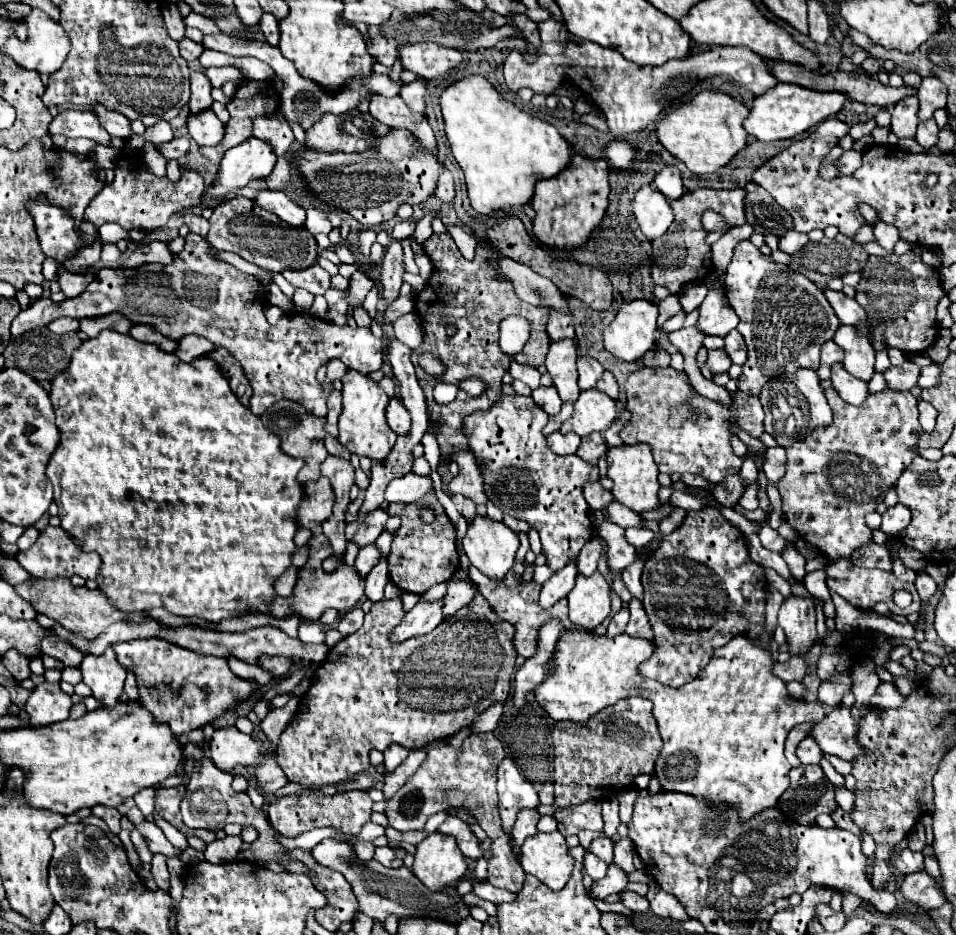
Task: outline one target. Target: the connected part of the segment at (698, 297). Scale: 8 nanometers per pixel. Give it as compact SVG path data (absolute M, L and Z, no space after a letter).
M693 283L693 285L685 285L679 293L679 301L681 301L681 307L683 311L693 311L701 305L701 301L705 299L707 295L707 287L703 283Z

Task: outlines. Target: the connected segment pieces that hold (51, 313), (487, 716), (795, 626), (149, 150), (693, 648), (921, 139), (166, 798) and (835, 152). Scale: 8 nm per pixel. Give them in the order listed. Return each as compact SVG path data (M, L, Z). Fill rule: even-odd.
M189 233L185 237L183 251L169 265L141 265L141 269L121 269L121 273L117 273L117 269L103 267L75 299L65 299L61 303L45 297L35 299L13 321L11 337L17 339L23 333L45 327L59 317L81 319L101 317L107 313L123 313L129 321L151 325L169 339L181 339L183 335L193 333L225 347L241 363L253 387L249 409L255 415L265 413L269 405L281 399L291 399L305 405L313 415L325 417L327 395L315 377L317 369L325 361L337 357L345 361L347 367L359 369L361 373L371 373L383 365L383 339L375 337L371 327L335 325L307 313L285 313L277 325L269 325L263 315L263 297L265 287L261 281L217 259L201 235ZM193 273L205 275L213 281L215 289L209 301L201 297L201 291L185 289L183 279Z
M493 703L491 707L487 707L473 723L473 731L475 733L481 733L481 731L493 731L499 723L499 717L503 713L503 703Z
M789 595L779 607L779 625L783 627L793 655L809 651L817 639L815 631L815 605L809 597Z
M145 143L142 148L141 157L152 173L155 173L158 177L166 176L166 161L158 153L153 143Z
M715 507L689 511L683 523L659 541L659 549L649 557L643 569L643 607L655 633L657 653L639 669L645 677L657 679L671 687L681 687L709 663L713 651L725 645L733 635L743 633L749 623L765 621L765 573L759 563L749 557L745 535L733 527Z
M929 119L929 121L923 121L919 123L919 129L917 129L917 143L925 149L931 149L935 143L937 143L937 133L939 133L939 127L935 123L935 119Z
M179 785L179 787L169 787L169 789L157 789L157 797L155 797L155 811L157 811L165 821L169 821L171 825L175 825L181 833L201 837L205 843L215 841L215 833L213 833L213 831L189 829L189 827L181 821L179 803L181 803L181 799L183 799L185 795L187 795L187 789L185 789L183 785Z
M835 145L835 147L829 151L829 155L825 157L825 161L823 161L823 165L821 165L821 175L825 175L825 179L833 179L833 177L837 175L835 161L837 161L837 157L841 157L841 153L843 153L843 147L841 147L841 145Z

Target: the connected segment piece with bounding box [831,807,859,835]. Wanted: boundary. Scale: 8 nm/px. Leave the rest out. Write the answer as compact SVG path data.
M837 807L837 809L831 813L831 819L835 821L835 825L837 825L837 827L847 829L847 831L853 831L853 833L857 833L857 835L859 835L859 827L851 821L849 813L845 813L841 807Z

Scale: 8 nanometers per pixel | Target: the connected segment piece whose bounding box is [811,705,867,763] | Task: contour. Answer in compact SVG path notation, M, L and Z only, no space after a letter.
M843 705L835 707L835 711L827 713L823 717L823 721L819 721L813 727L811 735L819 743L823 753L837 755L849 763L853 763L855 757L867 753L863 747L859 747L851 713Z

